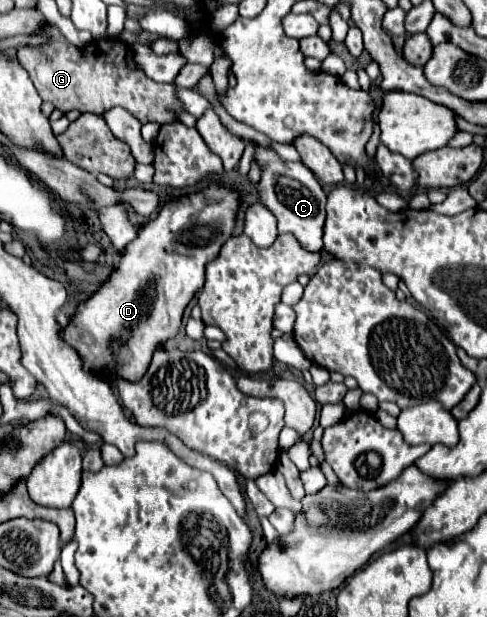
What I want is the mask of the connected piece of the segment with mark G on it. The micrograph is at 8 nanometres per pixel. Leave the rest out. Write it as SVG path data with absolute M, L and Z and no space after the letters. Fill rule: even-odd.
M46 25L52 35L52 41L44 47L20 47L18 61L30 73L34 87L42 101L52 103L62 113L78 109L80 113L98 113L102 115L110 107L124 107L138 121L158 121L174 123L178 121L178 111L182 109L180 99L176 97L174 85L158 85L150 81L142 71L136 69L132 51L128 45L104 39L92 41L86 49L70 45L54 25Z

